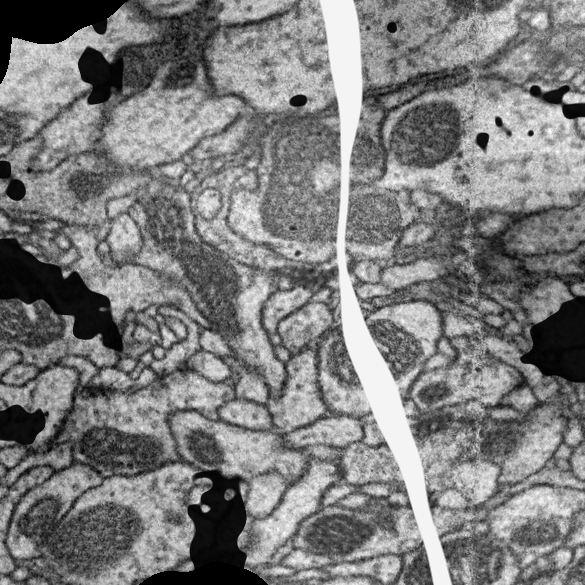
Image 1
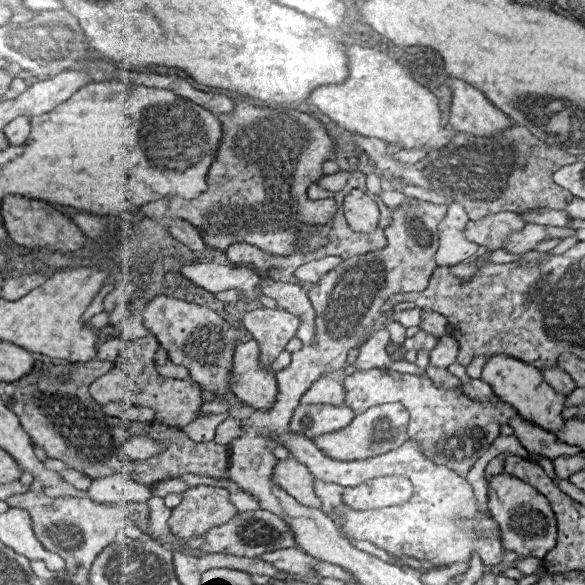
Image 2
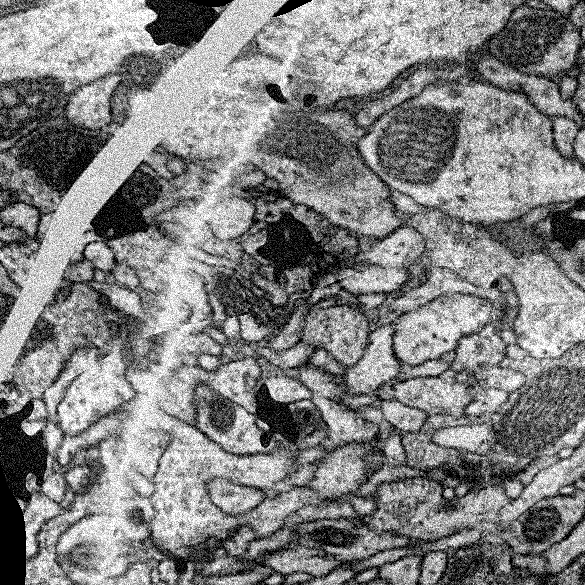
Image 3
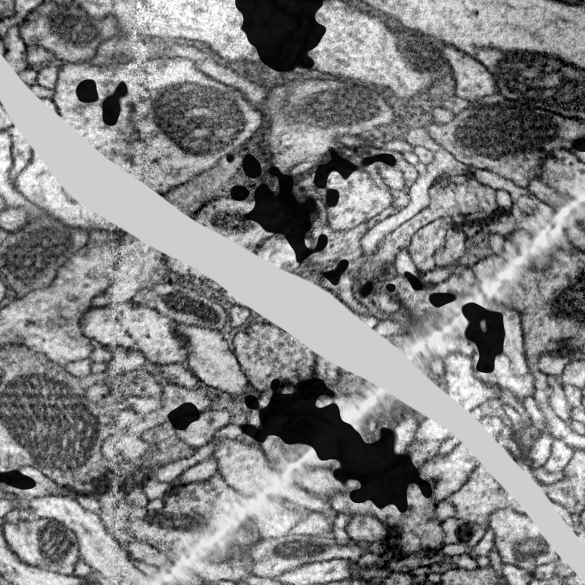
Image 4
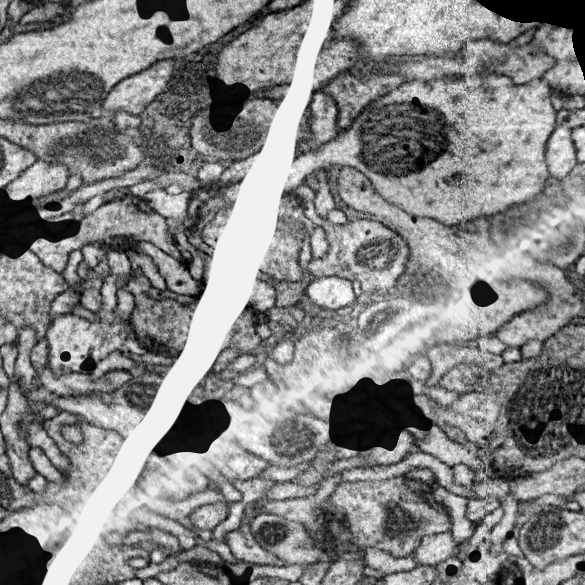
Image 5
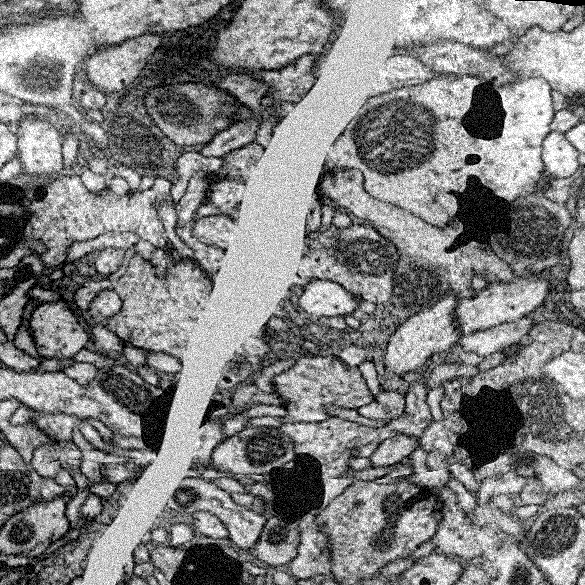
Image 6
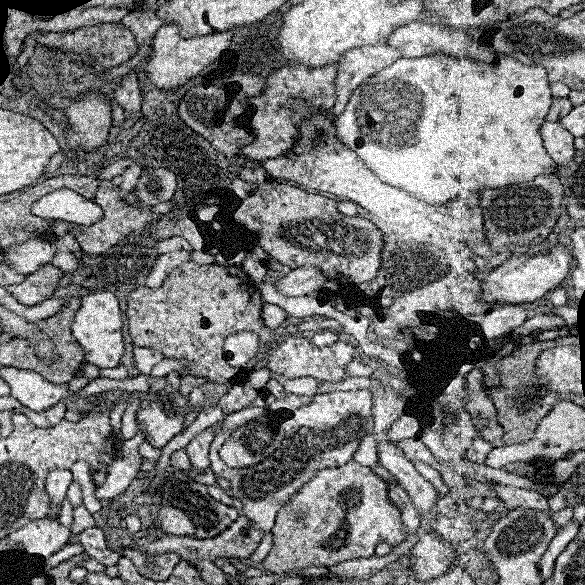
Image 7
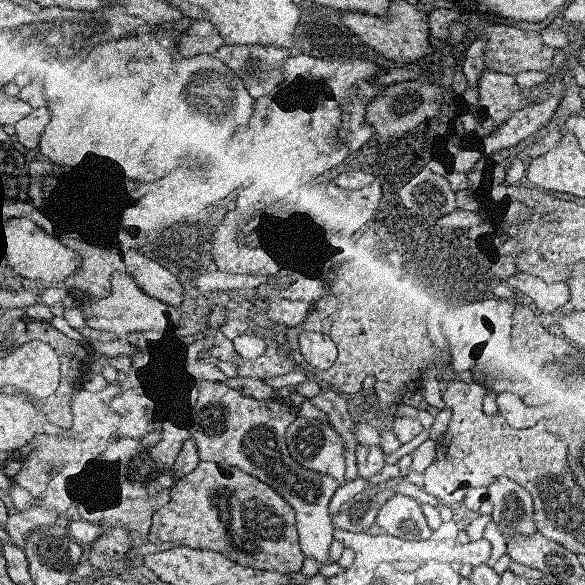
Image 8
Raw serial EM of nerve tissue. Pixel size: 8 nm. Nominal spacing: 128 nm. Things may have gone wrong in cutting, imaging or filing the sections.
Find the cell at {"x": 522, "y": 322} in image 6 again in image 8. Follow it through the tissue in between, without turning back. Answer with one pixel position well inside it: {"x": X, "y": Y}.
{"x": 127, "y": 310}

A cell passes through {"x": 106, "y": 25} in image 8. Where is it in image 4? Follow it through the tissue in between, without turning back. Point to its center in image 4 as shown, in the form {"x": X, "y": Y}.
{"x": 36, "y": 56}

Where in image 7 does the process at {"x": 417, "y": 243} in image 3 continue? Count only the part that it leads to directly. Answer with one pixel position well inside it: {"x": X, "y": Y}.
{"x": 297, "y": 229}

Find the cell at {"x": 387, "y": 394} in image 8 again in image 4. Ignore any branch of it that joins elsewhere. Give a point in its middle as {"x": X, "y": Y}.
{"x": 421, "y": 301}

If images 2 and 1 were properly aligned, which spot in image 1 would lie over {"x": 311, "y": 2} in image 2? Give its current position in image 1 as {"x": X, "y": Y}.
{"x": 257, "y": 5}

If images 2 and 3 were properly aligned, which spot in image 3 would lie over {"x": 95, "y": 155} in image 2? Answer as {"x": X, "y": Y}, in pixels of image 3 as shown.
{"x": 497, "y": 162}

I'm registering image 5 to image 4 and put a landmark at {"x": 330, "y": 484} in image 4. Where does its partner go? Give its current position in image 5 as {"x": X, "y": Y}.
{"x": 255, "y": 468}

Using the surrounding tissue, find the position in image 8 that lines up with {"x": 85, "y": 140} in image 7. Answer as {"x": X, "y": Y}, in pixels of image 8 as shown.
{"x": 498, "y": 152}

